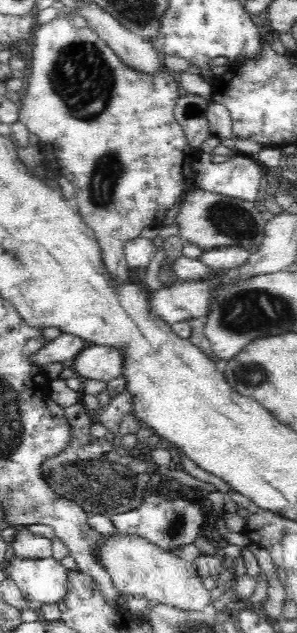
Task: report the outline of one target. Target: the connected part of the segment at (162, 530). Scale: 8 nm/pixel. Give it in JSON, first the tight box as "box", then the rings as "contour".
{"box":[110,490,204,552],"contour":[[[149,490],[145,493],[143,504],[137,510],[113,515],[110,519],[119,533],[125,536],[136,536],[160,550],[172,552],[175,547],[192,543],[199,536],[204,523],[203,517],[203,510],[198,503],[181,497],[167,500],[162,494]]]}

